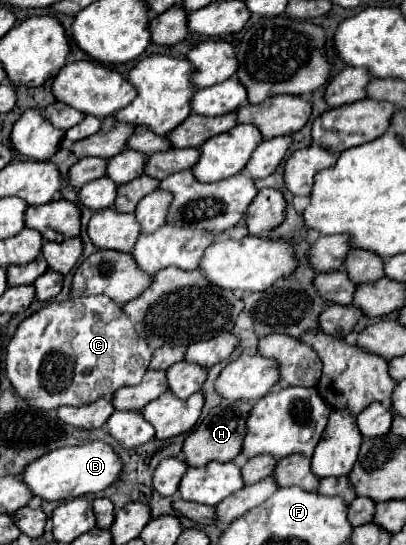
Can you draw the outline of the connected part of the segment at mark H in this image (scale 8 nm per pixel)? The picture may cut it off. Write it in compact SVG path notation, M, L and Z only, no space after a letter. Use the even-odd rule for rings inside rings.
M224 402L210 410L210 414L200 422L200 426L190 432L184 440L182 454L184 462L192 468L204 466L208 462L230 462L240 454L242 438L246 434L246 416L250 414L252 404L250 402ZM230 404L230 406L228 406Z

